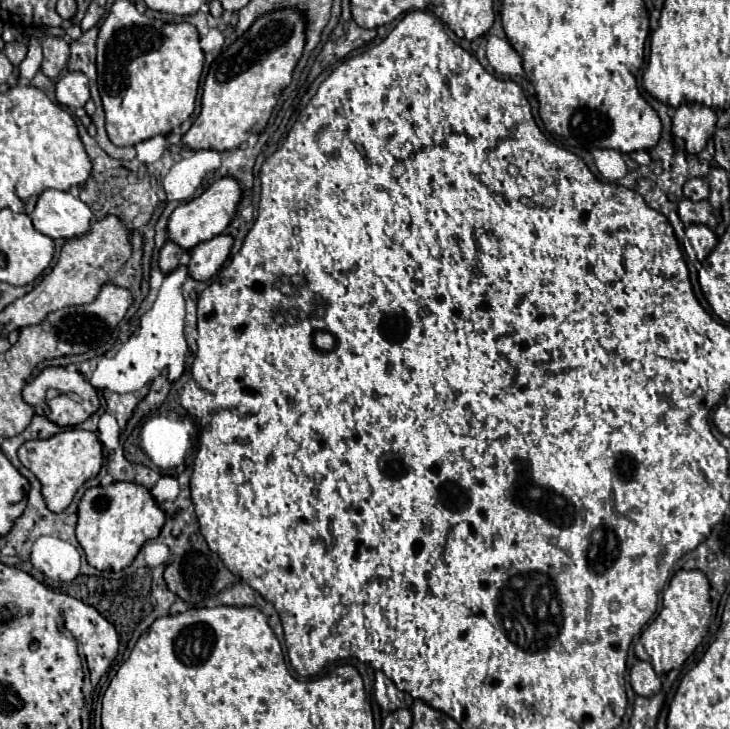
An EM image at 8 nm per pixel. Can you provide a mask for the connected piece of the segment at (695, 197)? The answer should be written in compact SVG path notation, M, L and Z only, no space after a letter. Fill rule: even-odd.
M706 177L690 179L684 185L684 197L690 201L702 201L702 199L708 199L708 195L710 195L710 185L708 185Z

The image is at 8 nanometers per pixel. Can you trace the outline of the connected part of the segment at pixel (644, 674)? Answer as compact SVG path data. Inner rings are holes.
M640 661L630 669L630 683L632 683L632 689L642 697L652 697L662 687L652 665L646 661Z

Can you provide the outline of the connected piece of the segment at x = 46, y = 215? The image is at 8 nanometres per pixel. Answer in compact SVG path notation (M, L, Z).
M46 189L32 213L34 227L52 239L70 239L90 229L92 211L68 191Z

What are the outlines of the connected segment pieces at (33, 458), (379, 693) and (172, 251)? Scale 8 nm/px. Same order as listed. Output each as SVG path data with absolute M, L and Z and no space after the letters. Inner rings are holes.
M68 427L48 439L32 439L22 443L22 447L18 449L18 459L24 467L28 467L40 479L42 495L50 511L62 513L72 503L78 487L86 479L92 479L98 475L104 461L104 451L94 431Z
M375 671L374 696L377 703L386 712L393 712L403 707L404 692L399 691L394 683L382 671Z
M166 241L166 245L160 251L160 269L164 273L170 273L174 267L178 267L182 253L184 253L184 249L180 245L176 245L174 241Z

